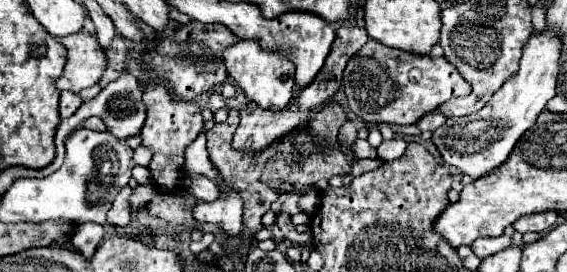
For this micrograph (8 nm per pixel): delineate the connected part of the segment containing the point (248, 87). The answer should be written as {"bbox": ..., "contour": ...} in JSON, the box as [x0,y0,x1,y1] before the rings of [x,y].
{"bbox":[224,39,294,111],"contour":[[[242,39],[224,51],[224,63],[228,75],[238,83],[238,87],[246,93],[248,99],[258,103],[264,109],[276,111],[288,105],[294,97],[294,63],[280,51],[268,51],[256,39]]]}

